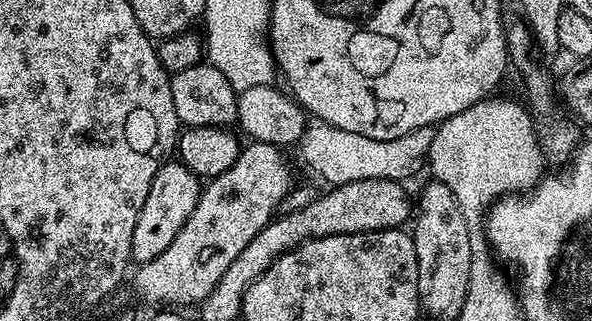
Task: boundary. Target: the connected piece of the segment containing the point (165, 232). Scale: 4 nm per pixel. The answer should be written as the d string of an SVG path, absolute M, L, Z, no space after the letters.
M166 161L158 169L158 173L154 173L150 193L134 225L132 257L137 264L148 263L154 257L158 257L158 253L166 253L170 241L174 241L182 225L186 225L186 217L194 213L194 205L198 205L201 190L201 180L197 179L194 173L190 173L190 169L186 169L179 161Z

